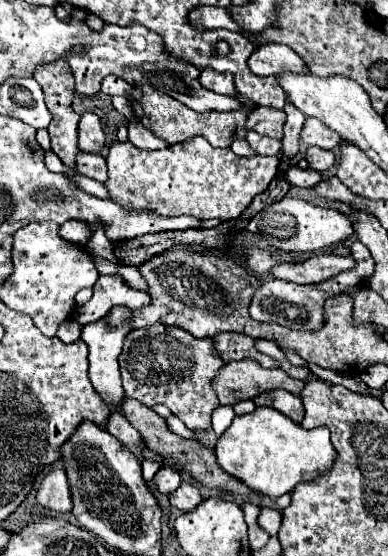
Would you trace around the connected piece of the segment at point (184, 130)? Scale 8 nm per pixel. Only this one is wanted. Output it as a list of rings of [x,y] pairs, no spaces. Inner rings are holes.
[[[136,86],[130,94],[130,104],[138,116],[140,122],[144,122],[144,126],[148,130],[152,130],[154,136],[166,140],[168,144],[176,144],[176,142],[184,142],[192,136],[204,136],[214,148],[228,148],[236,138],[244,138],[246,136],[246,116],[254,110],[254,102],[250,102],[248,98],[240,98],[244,108],[242,110],[234,110],[234,112],[194,112],[190,108],[186,108],[184,104],[180,104],[178,100],[174,100],[172,96],[158,92],[156,88],[150,86]]]

